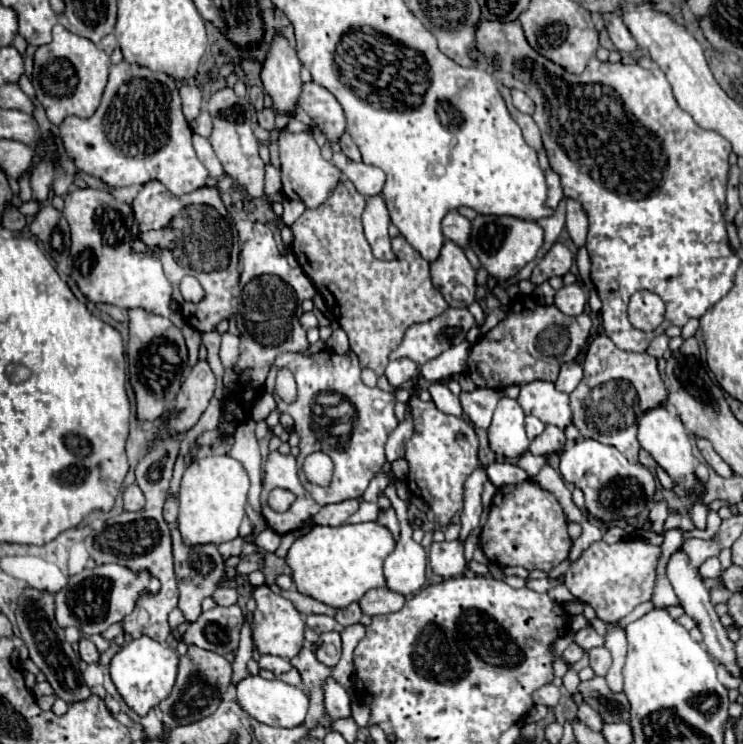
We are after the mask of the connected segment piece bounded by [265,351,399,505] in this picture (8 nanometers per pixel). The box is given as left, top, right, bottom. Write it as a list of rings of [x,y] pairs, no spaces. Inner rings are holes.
[[[319,351],[315,355],[303,355],[303,353],[281,353],[273,361],[273,367],[267,375],[265,381],[265,391],[271,393],[277,401],[277,409],[283,413],[289,413],[295,421],[293,429],[297,431],[301,443],[299,443],[299,457],[297,457],[297,467],[299,467],[299,479],[303,487],[311,493],[311,497],[319,505],[329,505],[329,503],[341,503],[345,499],[359,499],[363,491],[367,489],[371,477],[381,469],[385,463],[385,443],[391,435],[391,431],[397,427],[397,417],[393,413],[395,407],[395,395],[381,391],[379,387],[367,387],[361,381],[361,367],[357,363],[357,355],[353,351],[345,355],[337,355],[331,351]],[[287,367],[293,371],[295,381],[297,381],[297,399],[293,403],[285,403],[273,389],[275,385],[275,373]],[[333,395],[341,401],[347,401],[353,407],[353,417],[351,419],[319,419],[319,411],[323,409],[321,397]],[[309,453],[327,453],[331,461],[335,463],[333,471],[333,481],[327,487],[319,487],[307,481],[303,473],[303,459]]]

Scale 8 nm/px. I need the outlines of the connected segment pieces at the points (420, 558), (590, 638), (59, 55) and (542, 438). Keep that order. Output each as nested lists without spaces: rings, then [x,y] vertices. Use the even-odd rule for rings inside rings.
[[[387,473],[387,475],[391,479],[391,483],[385,489],[385,495],[391,499],[393,509],[397,511],[397,517],[401,523],[401,537],[399,537],[393,553],[385,559],[385,565],[383,565],[385,587],[403,597],[409,597],[409,595],[417,593],[425,583],[427,555],[425,555],[425,549],[411,539],[413,527],[407,519],[407,503],[401,501],[397,497],[397,493],[393,495],[393,489],[395,489],[393,473]]]
[[[587,627],[587,629],[581,629],[575,633],[575,643],[579,647],[583,647],[585,651],[593,649],[593,647],[601,647],[603,645],[603,637],[597,635],[597,631],[593,627]]]
[[[57,25],[53,29],[53,41],[41,45],[35,51],[35,71],[33,87],[37,91],[37,101],[45,107],[47,117],[53,125],[59,125],[65,117],[91,117],[99,107],[107,75],[109,75],[109,57],[97,49],[89,39],[69,33],[65,27]]]
[[[547,425],[545,431],[531,441],[529,451],[533,455],[551,455],[551,453],[561,453],[565,447],[565,433],[559,427]]]

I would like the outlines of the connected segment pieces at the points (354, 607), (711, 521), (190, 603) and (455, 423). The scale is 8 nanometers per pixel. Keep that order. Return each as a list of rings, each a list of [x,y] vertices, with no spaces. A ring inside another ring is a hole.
[[[351,603],[349,607],[343,607],[343,609],[339,609],[337,611],[337,615],[335,615],[335,619],[337,619],[337,623],[339,625],[343,625],[343,627],[349,627],[349,625],[355,625],[355,623],[359,623],[359,619],[361,619],[361,609],[359,609],[359,605],[357,603]]]
[[[709,511],[707,516],[707,527],[705,530],[693,529],[692,531],[684,531],[684,540],[688,538],[701,538],[701,539],[711,539],[714,537],[716,532],[719,530],[722,519],[718,517],[718,512]]]
[[[177,529],[171,531],[173,537],[173,557],[175,557],[175,575],[179,581],[179,609],[185,615],[187,623],[197,621],[201,615],[201,603],[205,597],[211,597],[213,591],[219,587],[219,581],[225,577],[225,561],[221,553],[217,551],[217,545],[195,545],[187,547],[181,541],[181,535]]]
[[[417,395],[409,399],[413,407],[415,433],[407,443],[405,459],[409,461],[407,487],[411,495],[421,497],[435,513],[435,525],[447,527],[457,511],[463,507],[463,485],[465,479],[479,467],[477,459],[477,435],[471,423],[463,417],[453,417],[435,407],[433,401],[425,403]]]

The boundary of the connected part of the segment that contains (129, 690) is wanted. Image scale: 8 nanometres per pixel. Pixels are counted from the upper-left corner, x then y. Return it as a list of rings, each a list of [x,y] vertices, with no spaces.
[[[147,635],[133,639],[131,643],[125,643],[121,651],[111,659],[111,679],[123,697],[123,701],[137,713],[137,715],[147,715],[149,709],[159,705],[169,691],[175,685],[175,675],[177,675],[177,663],[179,657],[175,651],[165,645],[149,639]]]

